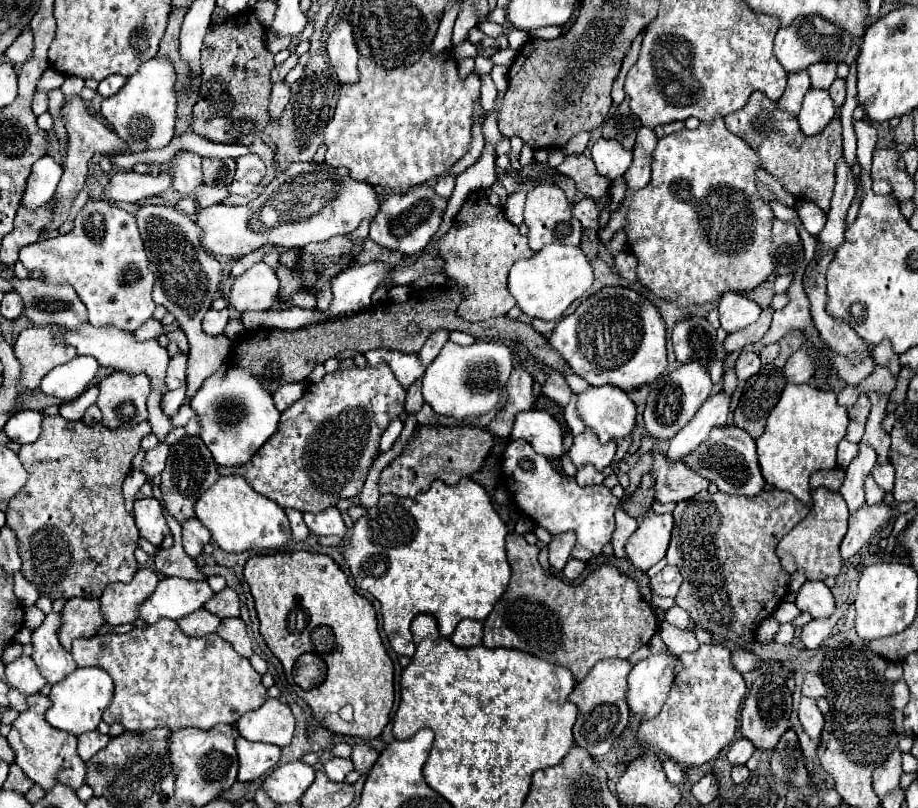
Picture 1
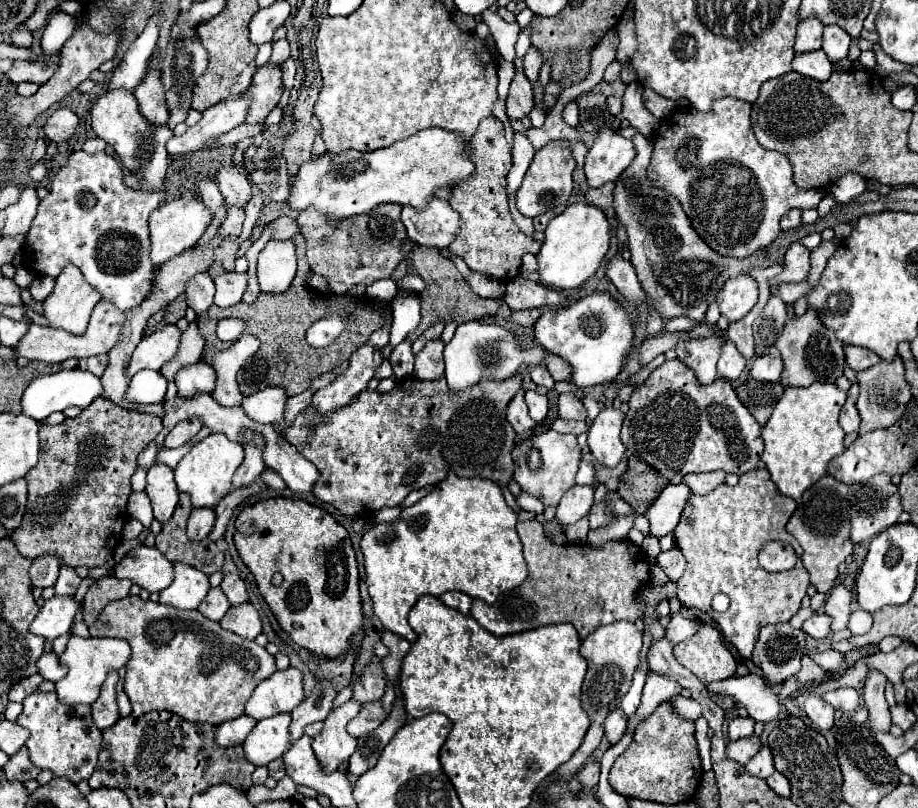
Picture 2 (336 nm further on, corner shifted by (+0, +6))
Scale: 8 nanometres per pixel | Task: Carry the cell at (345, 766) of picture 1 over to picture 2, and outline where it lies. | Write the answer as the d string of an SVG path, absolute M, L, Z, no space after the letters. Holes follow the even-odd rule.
M381 702L379 704L367 704L367 708L361 708L361 712L347 724L347 732L353 738L365 736L367 732L375 730L385 718L387 718L387 714L383 712Z

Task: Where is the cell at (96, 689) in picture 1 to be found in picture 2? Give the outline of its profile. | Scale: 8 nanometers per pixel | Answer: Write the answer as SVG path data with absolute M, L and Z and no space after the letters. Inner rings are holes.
M71 636L65 652L59 658L61 664L67 666L65 678L61 678L55 684L55 692L59 696L59 702L65 704L65 706L77 706L77 704L91 706L101 694L101 686L103 686L103 682L107 678L107 672L123 668L127 664L129 656L131 656L131 648L129 648L129 644L125 640Z

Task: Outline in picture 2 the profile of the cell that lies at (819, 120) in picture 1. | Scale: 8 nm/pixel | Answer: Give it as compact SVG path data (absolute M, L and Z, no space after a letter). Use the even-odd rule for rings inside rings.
M815 50L815 52L805 52L803 56L795 56L793 70L817 82L827 82L829 76L833 74L833 64L827 60L827 54Z

